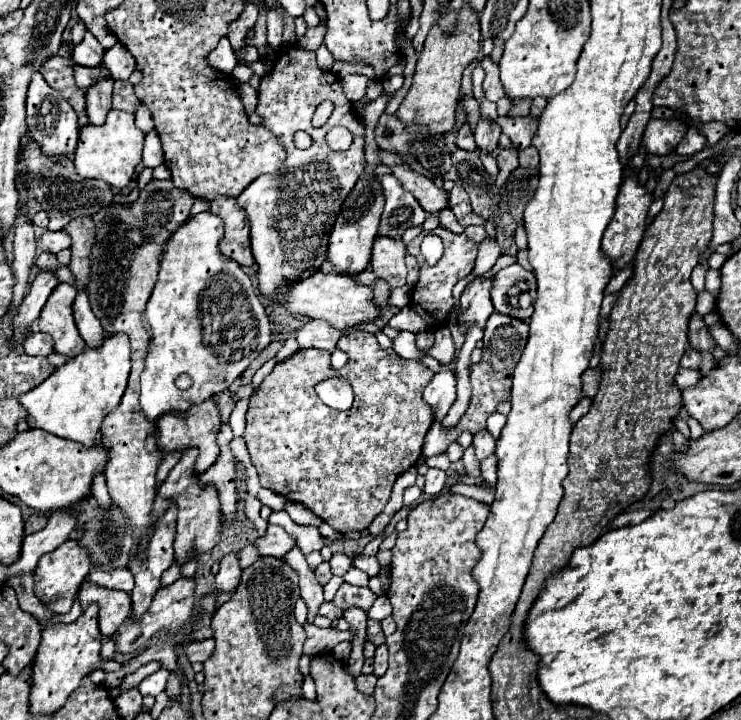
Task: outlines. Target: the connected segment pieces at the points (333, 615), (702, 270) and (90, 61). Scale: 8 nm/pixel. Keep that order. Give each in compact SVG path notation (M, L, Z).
M324 602L320 606L320 614L326 616L326 618L330 618L330 620L336 620L336 618L342 618L344 616L344 610L342 608L336 608L332 602Z
M702 264L702 266L696 266L694 272L692 272L692 286L694 286L696 292L702 292L702 290L704 290L706 270L708 270L708 264Z
M86 32L84 40L74 46L74 52L72 52L72 58L76 64L80 66L88 66L88 68L96 68L102 64L102 58L104 58L104 48L100 46L100 42L90 34Z

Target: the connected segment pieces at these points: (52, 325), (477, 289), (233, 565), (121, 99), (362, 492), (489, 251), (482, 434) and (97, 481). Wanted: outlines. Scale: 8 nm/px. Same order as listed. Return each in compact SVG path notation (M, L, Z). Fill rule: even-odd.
M58 284L56 292L48 298L48 304L44 306L38 322L40 322L40 332L46 332L54 338L54 350L58 354L66 356L76 356L84 350L84 340L78 334L78 328L74 324L72 316L72 304L76 298L76 286L72 284Z
M476 278L466 286L460 298L460 316L458 316L458 322L464 324L466 330L470 330L472 324L478 324L480 328L484 328L486 320L494 312L490 290L492 290L492 278L488 280Z
M226 554L220 560L220 572L216 574L216 582L214 582L216 590L220 592L234 590L240 584L240 574L242 574L242 568L238 564L238 554Z
M114 82L114 92L112 92L112 106L116 110L128 110L128 112L136 112L138 108L138 98L134 94L134 86L130 82Z
M348 328L336 348L348 354L348 362L342 370L332 368L328 350L314 348L298 350L288 360L276 364L250 400L244 442L264 488L274 490L292 502L302 502L326 524L334 526L334 530L346 534L352 530L362 532L370 526L374 516L388 504L394 480L420 458L424 436L432 426L432 408L424 404L422 392L434 372L420 360L406 360L394 350L382 350L376 336L360 328ZM332 376L344 376L354 388L354 404L346 412L328 408L314 392L314 386L320 380Z
M492 238L482 240L482 242L480 242L480 252L478 252L478 258L476 258L474 274L480 276L480 274L488 272L488 270L496 264L496 260L498 260L500 254L502 254L502 252L500 252L500 246L498 246Z
M486 428L474 434L474 448L476 448L478 460L484 460L486 456L490 456L494 452L494 446L496 446L496 440L492 438L492 434Z
M98 472L98 474L94 476L94 480L92 480L92 496L98 500L98 504L100 504L104 510L110 508L112 500L110 500L110 496L108 496L108 488L106 488L106 476L104 476L104 472Z

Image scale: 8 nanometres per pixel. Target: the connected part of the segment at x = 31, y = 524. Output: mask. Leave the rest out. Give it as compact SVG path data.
M34 514L34 516L30 516L26 520L26 528L24 530L26 530L26 534L34 534L34 532L42 530L46 522L48 522L48 514Z

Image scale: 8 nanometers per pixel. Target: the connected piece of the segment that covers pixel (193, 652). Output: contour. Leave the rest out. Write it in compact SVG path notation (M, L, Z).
M212 638L204 640L204 642L192 642L186 648L186 656L190 662L204 662L204 660L208 660L208 656L212 656L214 646L216 646L216 642Z

